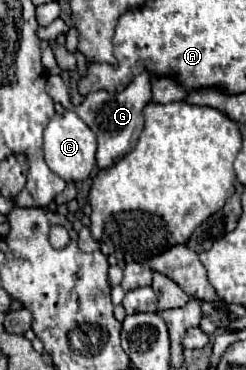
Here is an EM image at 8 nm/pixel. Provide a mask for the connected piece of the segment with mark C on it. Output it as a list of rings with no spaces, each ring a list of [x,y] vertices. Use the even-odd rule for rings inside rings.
[[[65,111],[61,115],[55,115],[49,125],[45,127],[45,161],[53,173],[57,173],[61,179],[69,181],[85,181],[89,179],[93,167],[95,167],[95,151],[97,151],[97,139],[93,131],[81,121],[75,111]]]

